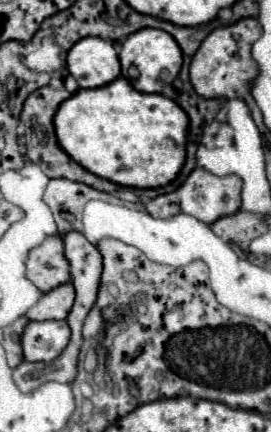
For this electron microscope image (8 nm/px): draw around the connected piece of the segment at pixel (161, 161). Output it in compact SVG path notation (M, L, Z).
M124 77L98 89L78 89L54 117L60 147L90 173L124 187L164 187L186 161L188 115L176 101L140 93Z

